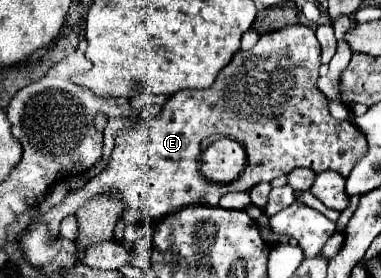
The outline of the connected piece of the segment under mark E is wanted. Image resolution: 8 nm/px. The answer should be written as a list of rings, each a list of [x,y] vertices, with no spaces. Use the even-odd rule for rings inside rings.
[[[290,25],[290,27],[284,27],[284,29],[280,29],[280,31],[272,31],[272,33],[262,35],[262,37],[258,39],[258,43],[252,47],[252,51],[238,51],[238,53],[232,57],[232,61],[218,73],[216,81],[214,81],[208,89],[184,89],[184,91],[180,91],[180,93],[176,93],[176,95],[172,95],[172,97],[168,99],[168,103],[162,107],[162,111],[160,111],[158,117],[154,117],[152,121],[136,119],[134,125],[132,125],[128,131],[122,131],[122,133],[116,137],[116,145],[114,145],[114,149],[112,149],[108,167],[106,167],[104,171],[100,171],[96,177],[92,177],[82,189],[70,191],[58,205],[50,207],[50,209],[44,213],[44,221],[48,223],[48,229],[50,229],[54,235],[58,235],[58,231],[60,231],[60,221],[62,221],[64,217],[74,215],[88,199],[92,199],[92,197],[96,197],[96,195],[104,195],[104,193],[118,195],[118,197],[124,201],[124,211],[122,211],[122,215],[120,215],[120,221],[124,221],[124,225],[136,225],[136,223],[138,223],[138,225],[152,225],[152,223],[156,223],[156,221],[160,221],[160,219],[164,219],[164,217],[168,217],[168,215],[172,215],[172,213],[176,213],[176,211],[180,211],[180,209],[184,209],[184,207],[188,207],[188,205],[218,207],[218,199],[220,199],[224,193],[228,193],[228,191],[250,191],[254,185],[258,185],[258,183],[262,183],[262,181],[270,183],[272,179],[276,179],[276,177],[280,177],[280,175],[288,175],[288,173],[290,173],[292,169],[296,169],[296,167],[308,167],[308,169],[312,169],[312,171],[316,171],[316,173],[326,171],[326,169],[332,169],[332,171],[340,173],[342,177],[348,177],[348,171],[352,171],[356,159],[360,159],[360,155],[364,155],[364,137],[356,131],[356,127],[352,127],[350,121],[336,121],[336,119],[330,115],[326,95],[316,87],[318,69],[320,69],[320,43],[318,43],[318,39],[316,39],[316,33],[314,33],[310,27],[304,27],[304,25]],[[214,135],[230,137],[230,139],[234,139],[234,141],[238,141],[238,143],[248,143],[248,163],[246,163],[244,171],[242,171],[232,183],[214,183],[214,181],[208,181],[208,179],[200,173],[198,163],[200,163],[200,155],[202,155],[202,141],[206,141],[206,139],[210,139],[210,137],[214,137]]]

